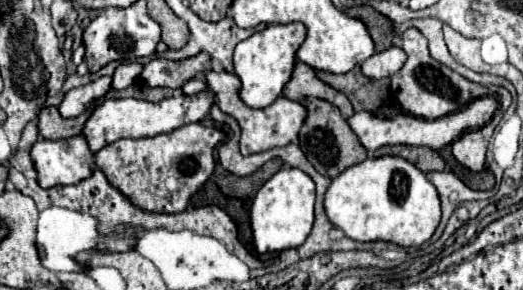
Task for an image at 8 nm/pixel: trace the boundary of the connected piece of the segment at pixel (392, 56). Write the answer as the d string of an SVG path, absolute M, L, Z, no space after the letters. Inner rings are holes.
M389 47L381 53L375 53L373 57L369 57L363 65L361 71L365 77L369 79L383 79L383 77L391 77L395 75L403 63L405 63L407 55L401 47Z

